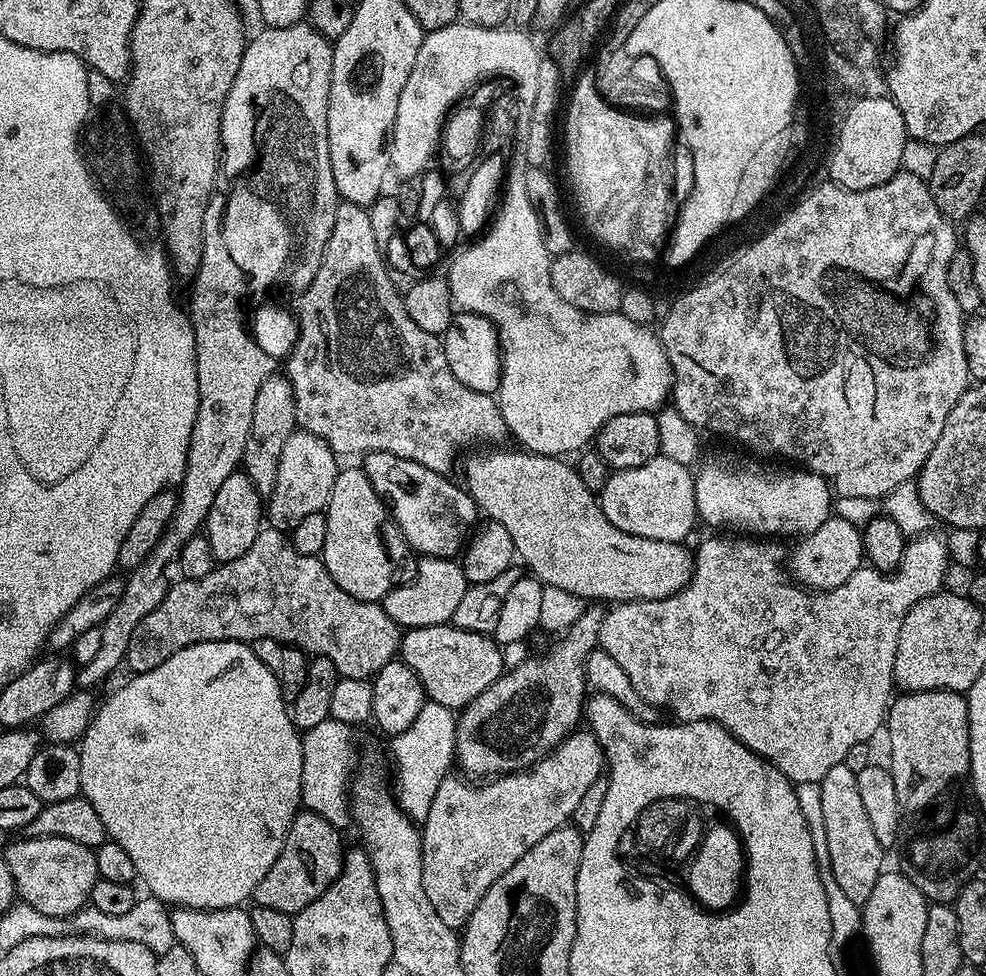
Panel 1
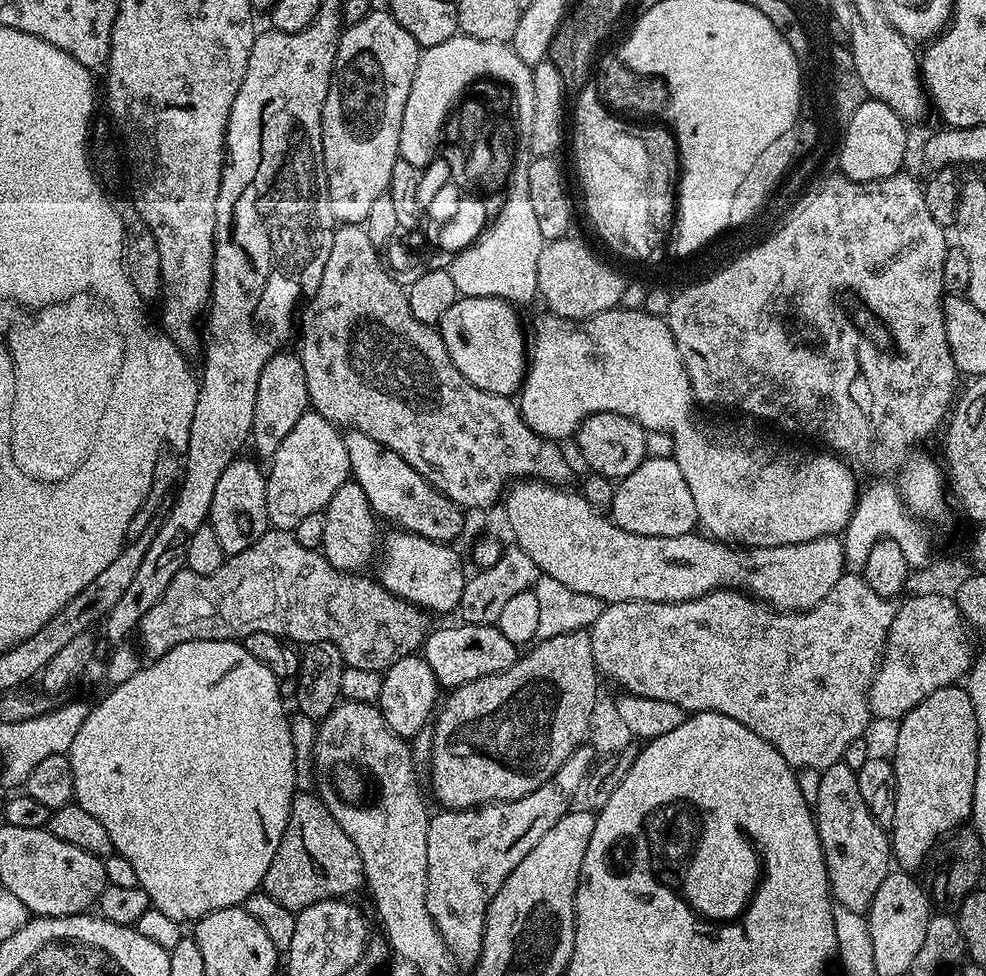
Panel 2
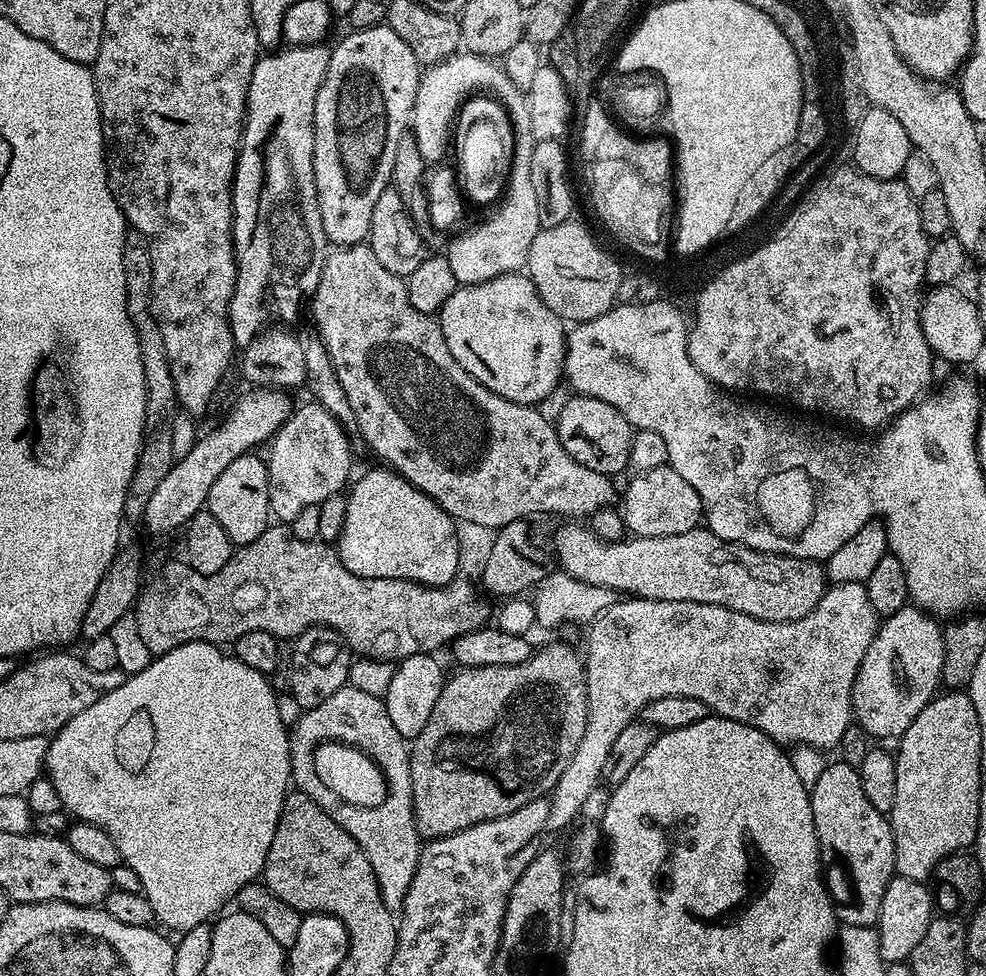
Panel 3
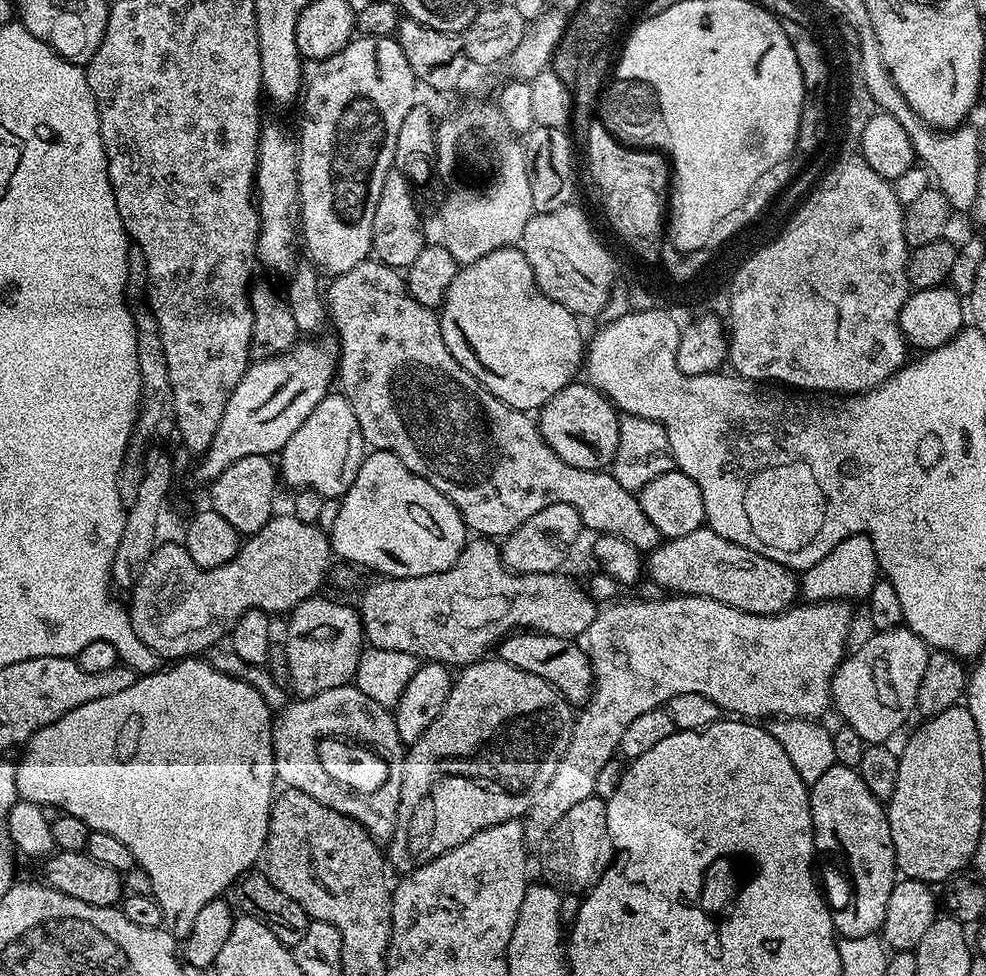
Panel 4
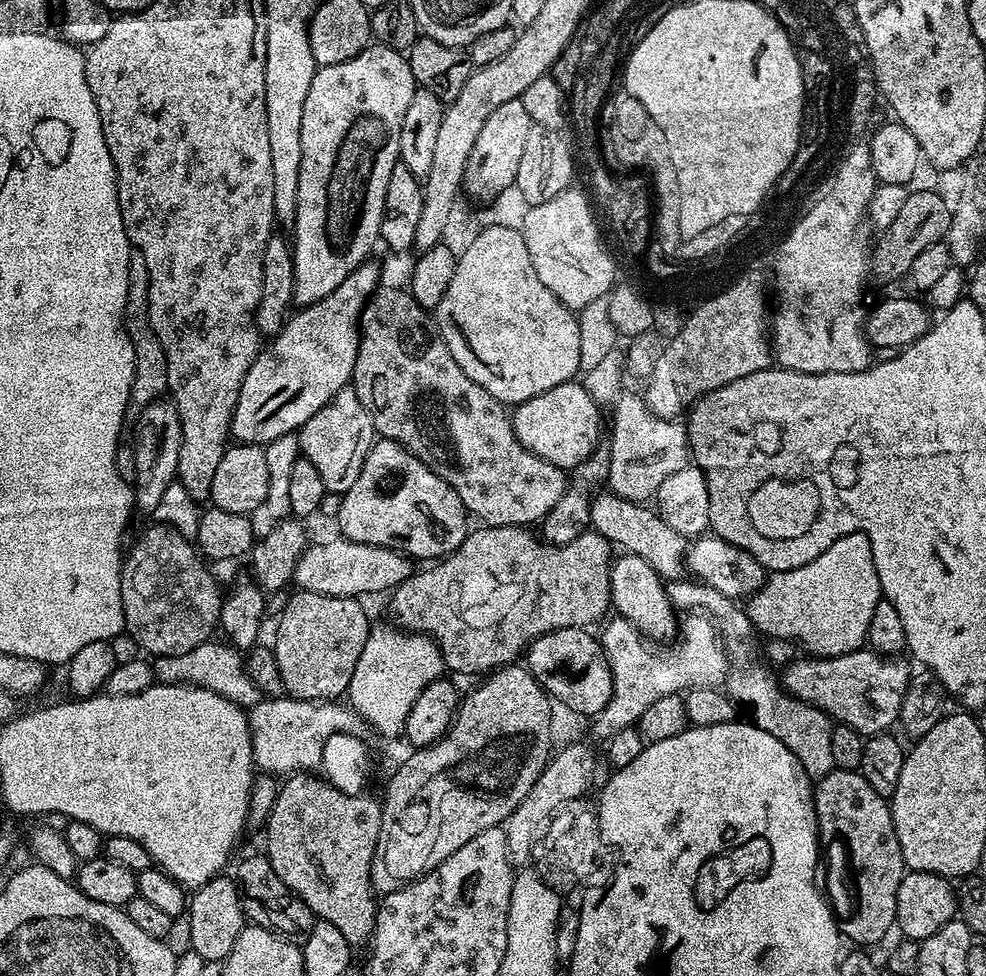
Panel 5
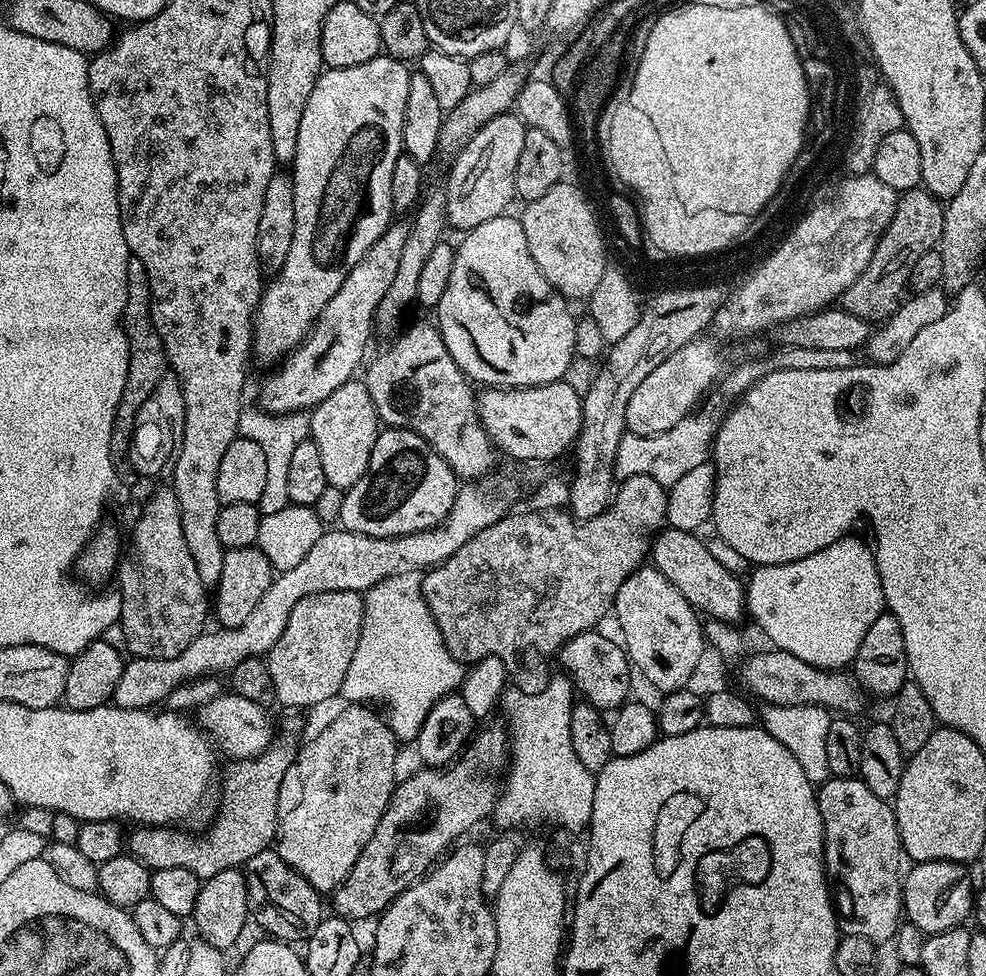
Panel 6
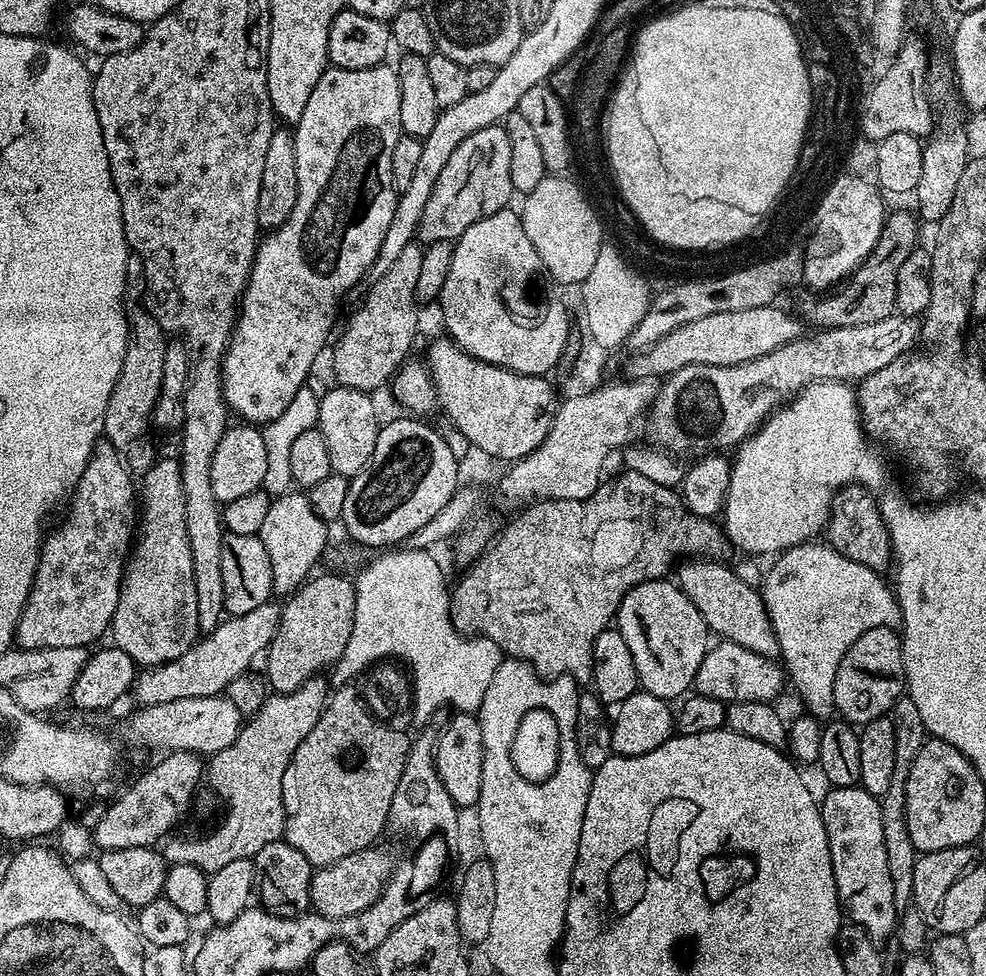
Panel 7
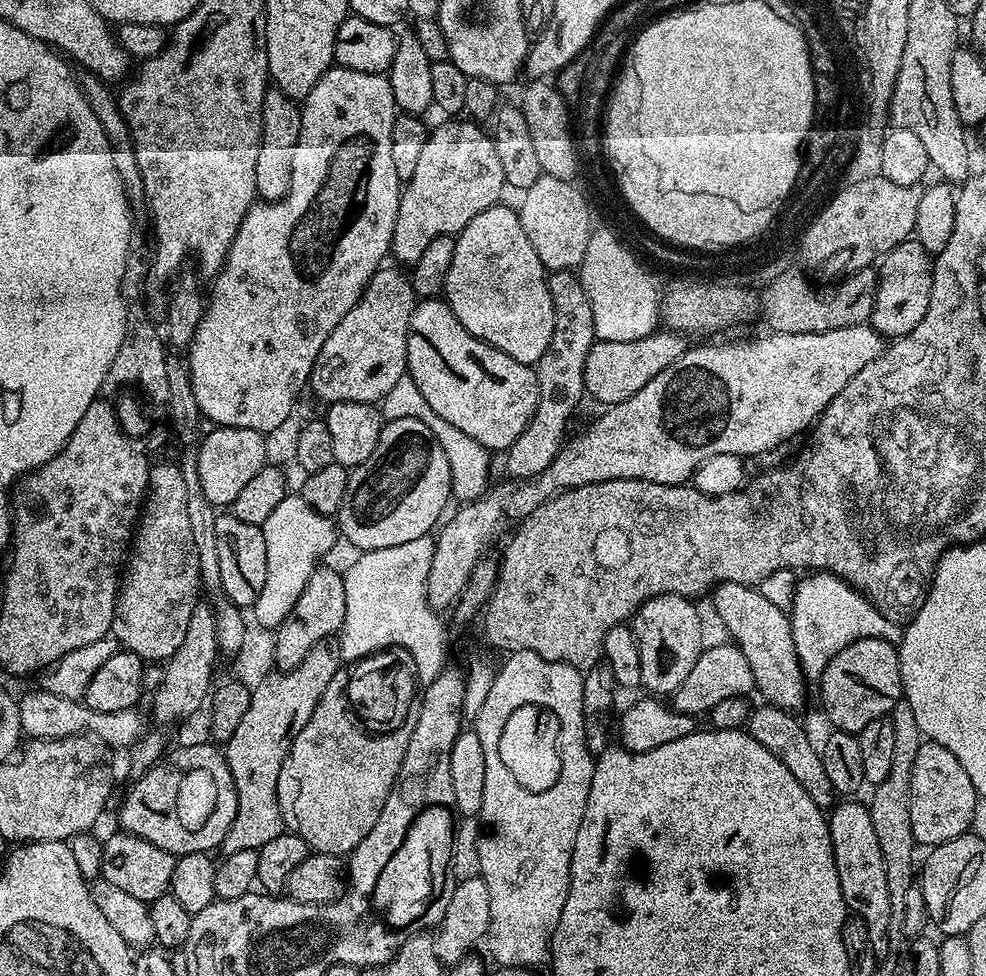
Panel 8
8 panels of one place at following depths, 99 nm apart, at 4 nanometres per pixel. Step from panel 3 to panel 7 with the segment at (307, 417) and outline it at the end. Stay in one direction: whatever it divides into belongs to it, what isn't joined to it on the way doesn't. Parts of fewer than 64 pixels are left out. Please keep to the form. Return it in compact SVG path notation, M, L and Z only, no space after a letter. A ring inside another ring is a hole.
M332 386L328 393L321 395L318 410L318 427L322 438L326 438L326 447L330 450L330 466L337 476L357 476L370 462L370 454L374 454L374 442L378 442L378 434L382 430L381 421L376 421L376 404L373 397L362 390Z

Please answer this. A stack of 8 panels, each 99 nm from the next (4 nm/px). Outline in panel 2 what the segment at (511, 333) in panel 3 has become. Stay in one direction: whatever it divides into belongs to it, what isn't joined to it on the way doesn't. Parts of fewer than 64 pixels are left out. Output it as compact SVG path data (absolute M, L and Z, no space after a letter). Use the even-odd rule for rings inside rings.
M460 296L446 310L444 317L440 319L438 331L454 366L474 386L486 390L490 394L511 397L519 393L526 375L526 336L524 340L524 328L520 325L520 316L515 307L506 300L490 298L489 296Z

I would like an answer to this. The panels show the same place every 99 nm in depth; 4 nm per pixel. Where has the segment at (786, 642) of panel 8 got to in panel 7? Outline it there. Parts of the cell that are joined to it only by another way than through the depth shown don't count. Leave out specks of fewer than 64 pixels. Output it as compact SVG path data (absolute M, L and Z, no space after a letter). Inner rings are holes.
M712 558L685 559L676 570L676 582L687 597L698 607L703 620L717 637L733 640L754 654L779 657L780 647L772 629L769 612L765 608L763 595L750 586L740 575Z

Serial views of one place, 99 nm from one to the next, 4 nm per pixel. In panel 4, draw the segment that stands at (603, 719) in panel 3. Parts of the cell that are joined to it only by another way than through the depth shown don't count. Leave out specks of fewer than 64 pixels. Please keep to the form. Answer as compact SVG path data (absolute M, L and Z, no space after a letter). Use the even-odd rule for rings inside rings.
M673 595L671 598L665 598L658 601L633 599L633 604L618 604L619 602L609 603L601 607L596 613L594 622L588 627L586 633L586 651L588 661L592 663L592 679L594 687L592 697L588 703L579 709L575 717L572 733L570 734L570 746L566 746L566 754L558 762L558 770L554 770L554 778L546 782L546 786L534 798L530 806L526 819L523 821L525 837L535 839L540 842L555 823L568 809L581 802L582 799L590 798L594 794L594 782L598 779L598 773L601 772L602 766L610 762L617 755L622 730L638 718L638 714L646 714L646 710L654 710L661 706L667 705L668 700L678 694L695 693L702 694L712 702L716 703L725 713L731 714L736 718L760 718L756 716L766 716L765 718L788 717L790 719L806 719L815 721L820 718L824 711L829 711L832 703L832 676L838 670L838 666L846 658L846 649L849 647L848 635L852 632L852 608L851 603L842 600L821 600L819 602L804 602L799 606L793 606L787 612L778 616L759 616L753 612L743 612L734 606L726 606L717 600L711 600L705 596L682 596Z

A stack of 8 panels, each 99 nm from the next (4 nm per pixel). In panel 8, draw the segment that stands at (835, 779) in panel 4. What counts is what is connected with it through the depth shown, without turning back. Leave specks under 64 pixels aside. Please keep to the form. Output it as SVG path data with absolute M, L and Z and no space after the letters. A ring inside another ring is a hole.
M848 798L837 803L827 817L830 842L834 846L834 862L838 866L838 882L842 886L844 905L853 916L860 916L869 927L870 942L877 957L888 953L888 927L894 924L890 914L890 890L886 887L886 866L882 846L878 846L878 834L870 818L868 804Z

